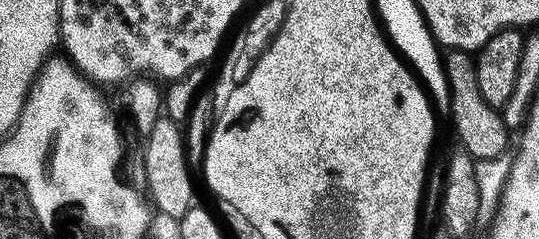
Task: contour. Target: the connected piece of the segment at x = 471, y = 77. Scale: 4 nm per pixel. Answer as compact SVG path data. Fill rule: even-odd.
M454 49L445 52L442 57L444 74L448 80L450 91L450 120L456 128L456 137L460 140L459 148L468 153L476 161L494 159L509 152L508 137L510 130L504 126L503 116L482 99L482 91L478 91L478 75L476 74L476 59L471 52Z

